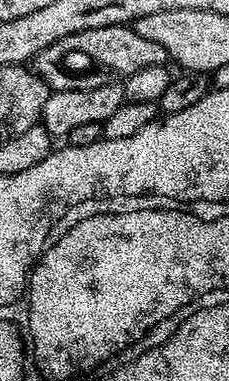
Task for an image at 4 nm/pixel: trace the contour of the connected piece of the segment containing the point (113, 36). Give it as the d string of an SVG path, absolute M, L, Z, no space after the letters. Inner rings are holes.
M120 24L99 30L83 30L79 34L71 34L59 42L47 46L35 57L35 71L38 81L54 92L87 90L112 81L114 78L123 82L131 74L136 74L139 70L147 70L147 66L159 68L168 60L169 55L167 50L163 50L163 46L158 46L156 42L147 42L147 38L135 34L132 26ZM76 48L85 48L86 54L97 63L97 68L91 69L90 72L72 72L71 69L65 68L65 59Z

